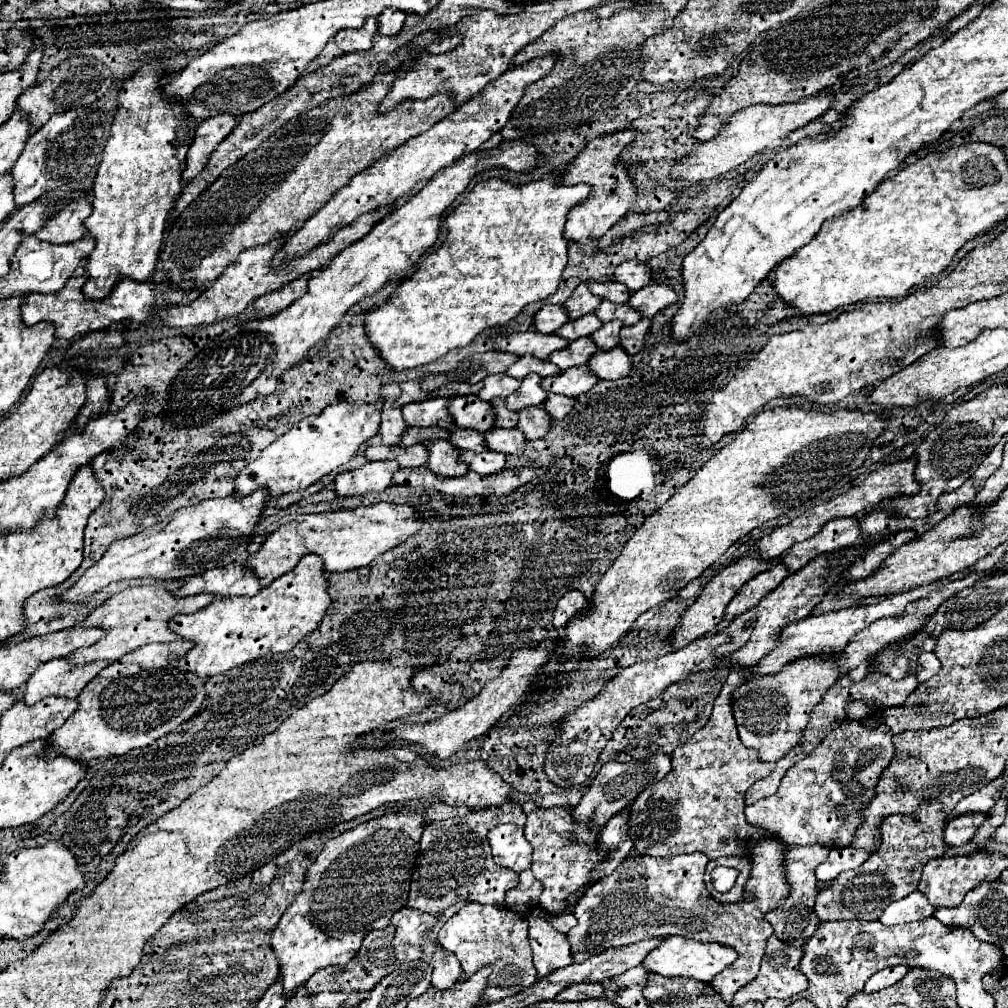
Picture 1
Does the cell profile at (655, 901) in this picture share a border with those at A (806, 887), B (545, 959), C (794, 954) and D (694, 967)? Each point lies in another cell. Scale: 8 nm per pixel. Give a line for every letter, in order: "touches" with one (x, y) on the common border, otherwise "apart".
A: touches (785, 898)
B: touches (569, 948)
C: touches (757, 972)
D: touches (708, 942)

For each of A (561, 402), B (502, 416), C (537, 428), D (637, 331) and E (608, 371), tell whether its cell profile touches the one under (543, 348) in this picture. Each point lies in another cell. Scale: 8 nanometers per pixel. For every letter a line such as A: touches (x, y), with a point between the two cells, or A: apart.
A: apart
B: apart
C: apart
D: apart
E: apart

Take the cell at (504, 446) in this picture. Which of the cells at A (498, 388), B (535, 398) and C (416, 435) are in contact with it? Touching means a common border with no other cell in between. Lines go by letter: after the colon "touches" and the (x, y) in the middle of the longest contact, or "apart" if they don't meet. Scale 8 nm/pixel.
A: apart
B: apart
C: apart

